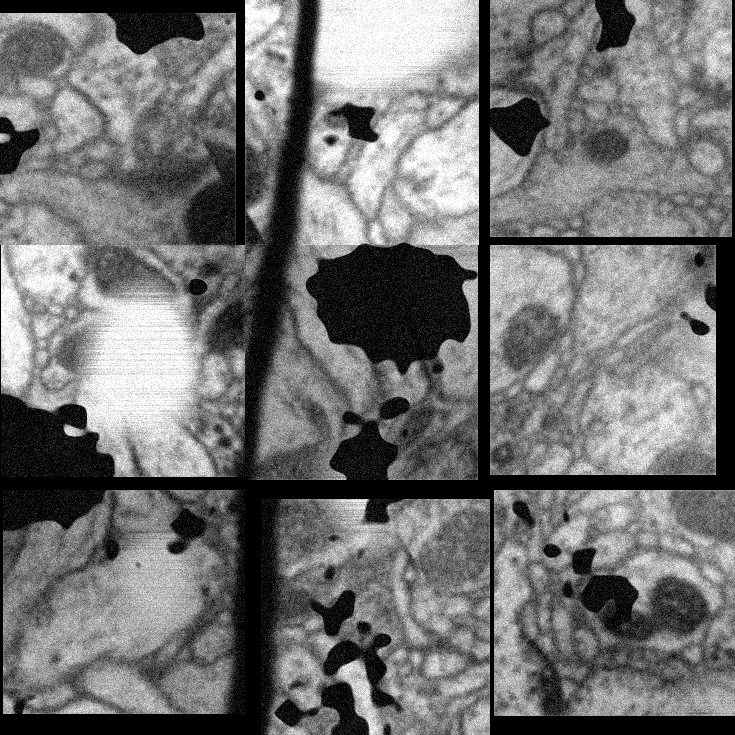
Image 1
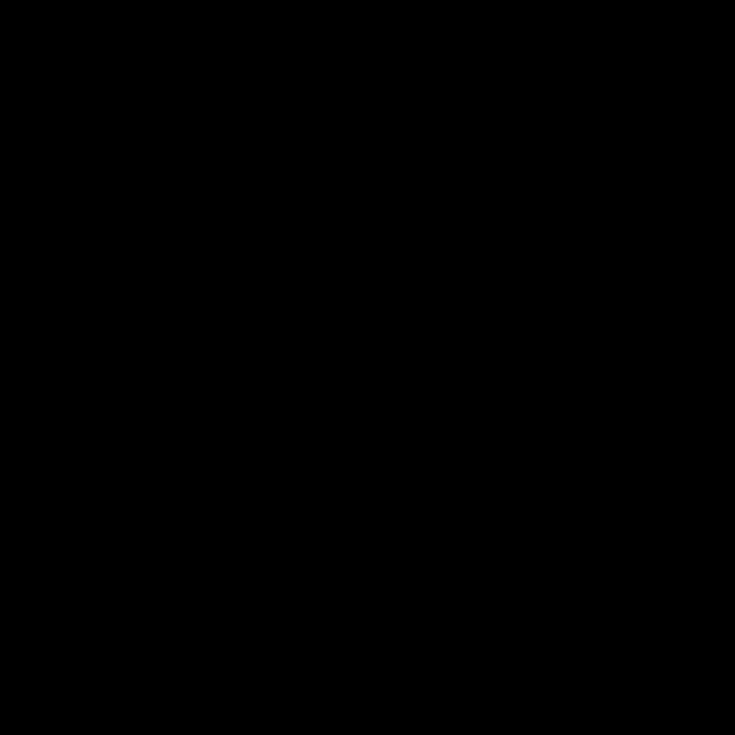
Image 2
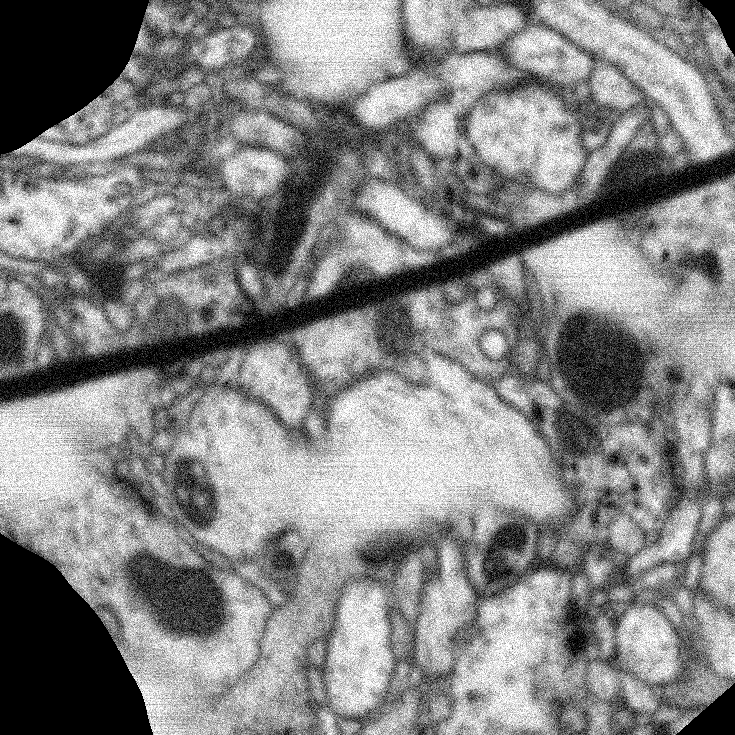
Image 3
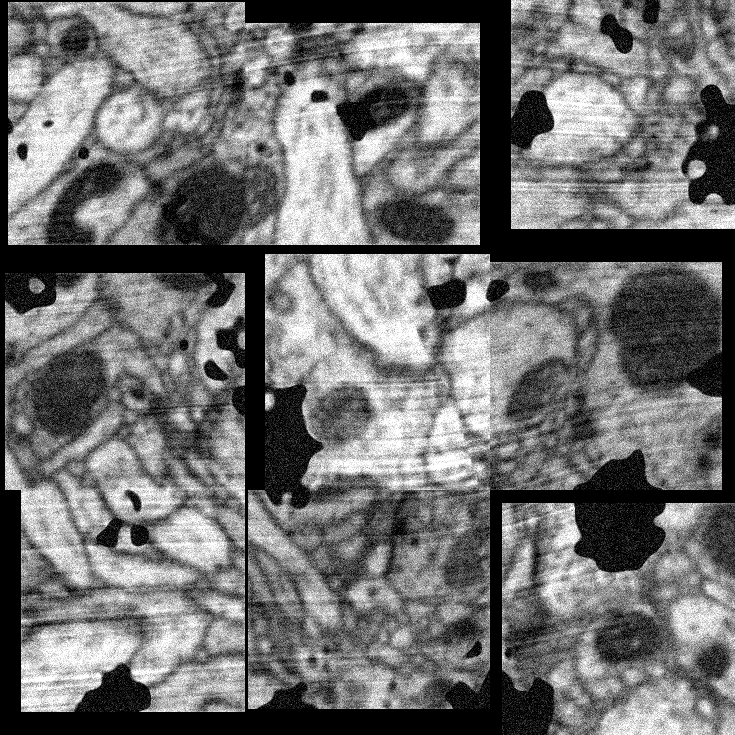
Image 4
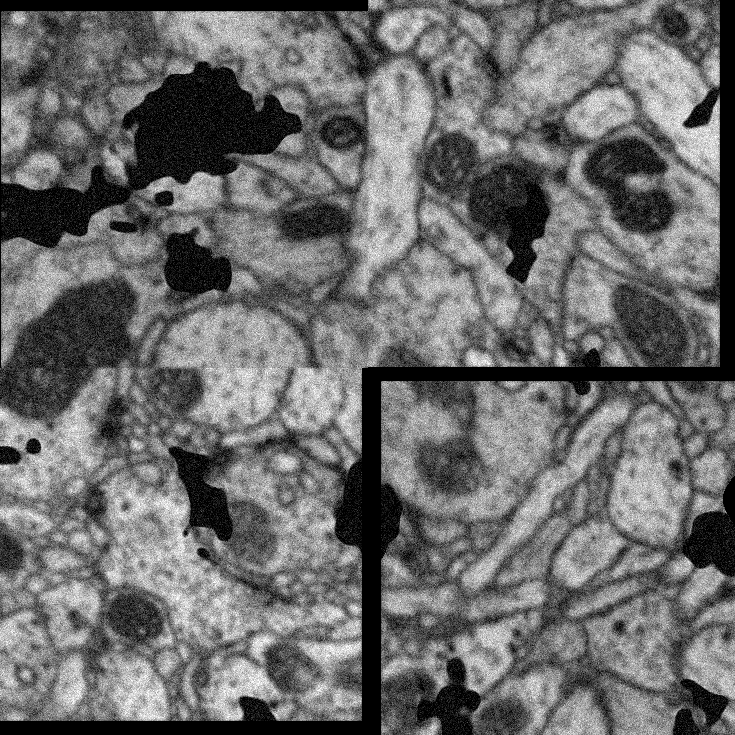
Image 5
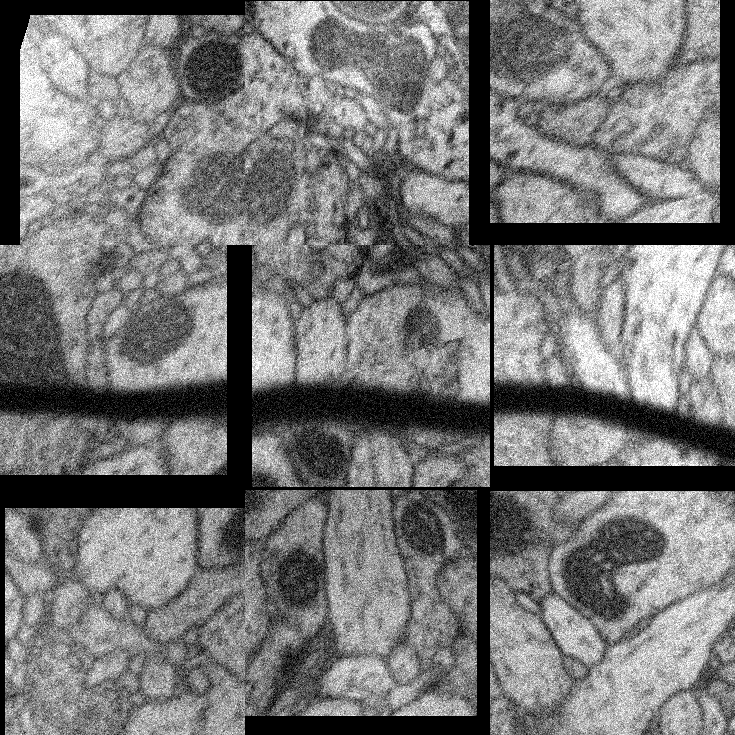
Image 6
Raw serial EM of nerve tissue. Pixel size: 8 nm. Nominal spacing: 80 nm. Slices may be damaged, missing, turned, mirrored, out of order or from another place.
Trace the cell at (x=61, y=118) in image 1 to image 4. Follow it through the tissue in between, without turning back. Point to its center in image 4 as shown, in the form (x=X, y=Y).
(x=130, y=120)

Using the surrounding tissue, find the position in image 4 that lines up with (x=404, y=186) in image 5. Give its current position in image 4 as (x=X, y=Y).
(x=291, y=216)

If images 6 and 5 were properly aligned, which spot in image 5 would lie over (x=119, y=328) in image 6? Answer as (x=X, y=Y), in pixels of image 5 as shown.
(x=144, y=383)

